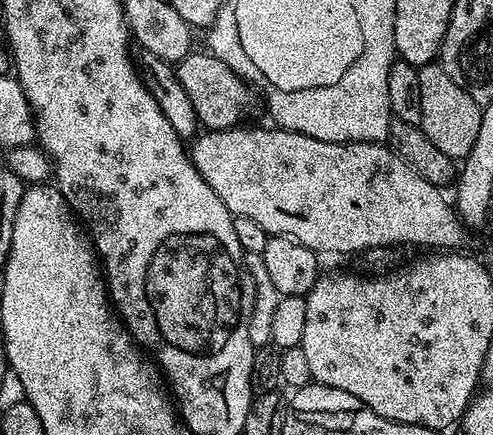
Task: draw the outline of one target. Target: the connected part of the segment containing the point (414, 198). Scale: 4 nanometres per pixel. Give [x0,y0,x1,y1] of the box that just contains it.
[190,126,465,254]

